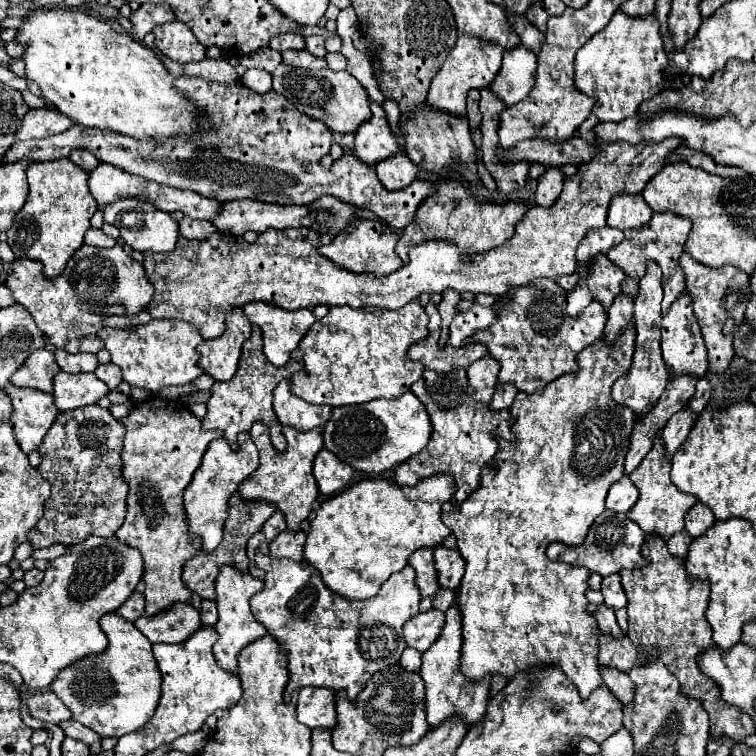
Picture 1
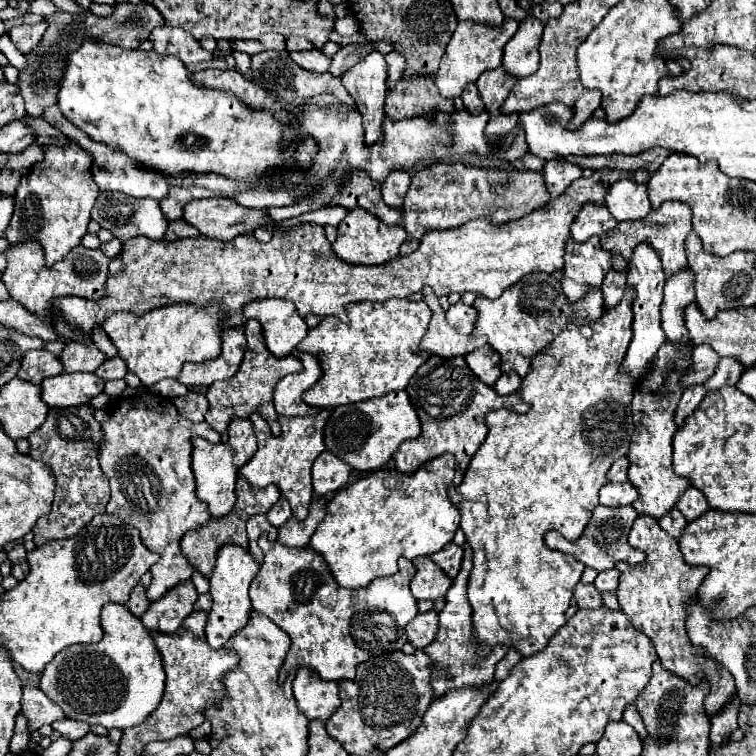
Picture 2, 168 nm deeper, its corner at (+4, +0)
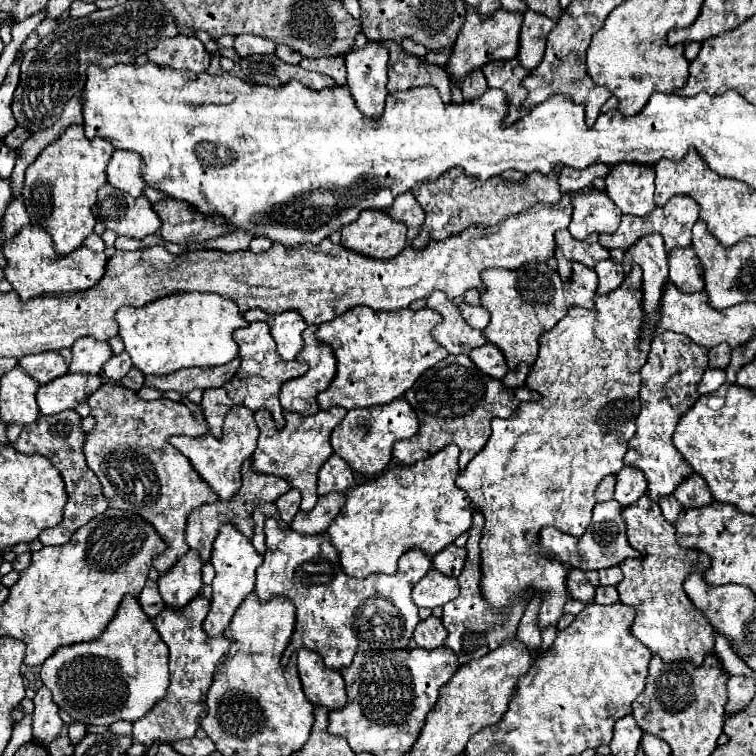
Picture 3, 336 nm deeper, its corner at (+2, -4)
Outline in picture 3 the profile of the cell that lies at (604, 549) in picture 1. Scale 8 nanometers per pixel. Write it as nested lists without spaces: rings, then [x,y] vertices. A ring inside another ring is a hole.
[[[615,500],[609,502],[599,502],[593,508],[593,520],[589,524],[589,528],[585,530],[583,536],[573,538],[571,534],[565,534],[561,530],[555,530],[551,526],[541,528],[539,532],[539,542],[545,550],[553,552],[561,562],[569,564],[571,568],[579,568],[583,572],[587,570],[601,570],[601,568],[609,568],[609,566],[617,566],[621,564],[625,558],[637,558],[641,556],[637,550],[633,550],[627,542],[625,536],[625,522],[621,518],[621,504],[617,504]]]

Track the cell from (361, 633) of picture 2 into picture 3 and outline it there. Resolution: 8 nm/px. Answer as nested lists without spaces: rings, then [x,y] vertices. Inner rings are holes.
[[[269,518],[265,522],[265,536],[267,536],[267,550],[263,564],[257,568],[257,584],[255,584],[255,594],[259,596],[261,602],[267,602],[271,596],[283,594],[287,596],[295,608],[297,608],[297,622],[295,622],[295,632],[293,632],[291,642],[286,648],[281,658],[281,664],[285,667],[294,652],[301,648],[309,648],[317,652],[327,668],[341,670],[351,664],[353,656],[359,650],[399,650],[407,648],[413,630],[419,622],[417,606],[411,600],[411,588],[431,570],[431,558],[421,552],[421,548],[411,548],[405,552],[399,560],[399,568],[393,576],[389,574],[371,574],[363,580],[351,578],[343,572],[339,564],[339,554],[335,546],[331,544],[327,534],[315,534],[315,536],[305,536],[295,532],[293,528],[279,528],[279,524]]]

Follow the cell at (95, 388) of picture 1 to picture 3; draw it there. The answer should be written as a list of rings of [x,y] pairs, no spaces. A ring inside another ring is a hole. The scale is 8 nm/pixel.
[[[67,372],[57,380],[39,386],[37,404],[41,414],[55,414],[63,410],[73,410],[77,404],[87,402],[87,398],[101,386],[99,376],[73,374]]]

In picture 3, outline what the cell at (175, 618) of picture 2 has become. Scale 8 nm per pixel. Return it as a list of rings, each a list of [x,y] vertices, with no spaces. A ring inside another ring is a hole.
[[[189,550],[175,566],[159,576],[159,592],[167,606],[183,608],[189,604],[203,586],[201,582],[201,568],[203,560],[197,550]]]

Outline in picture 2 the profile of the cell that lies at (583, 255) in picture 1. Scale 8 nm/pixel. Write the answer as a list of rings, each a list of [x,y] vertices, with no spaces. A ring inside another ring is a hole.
[[[585,204],[575,222],[571,224],[571,238],[575,242],[587,242],[591,236],[603,236],[615,226],[617,220],[603,206]]]

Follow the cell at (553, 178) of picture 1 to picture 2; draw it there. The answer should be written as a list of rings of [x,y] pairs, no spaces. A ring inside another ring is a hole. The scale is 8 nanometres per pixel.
[[[549,160],[543,166],[543,178],[545,186],[551,198],[557,198],[573,180],[581,176],[581,168],[569,162],[559,162],[559,160]]]

